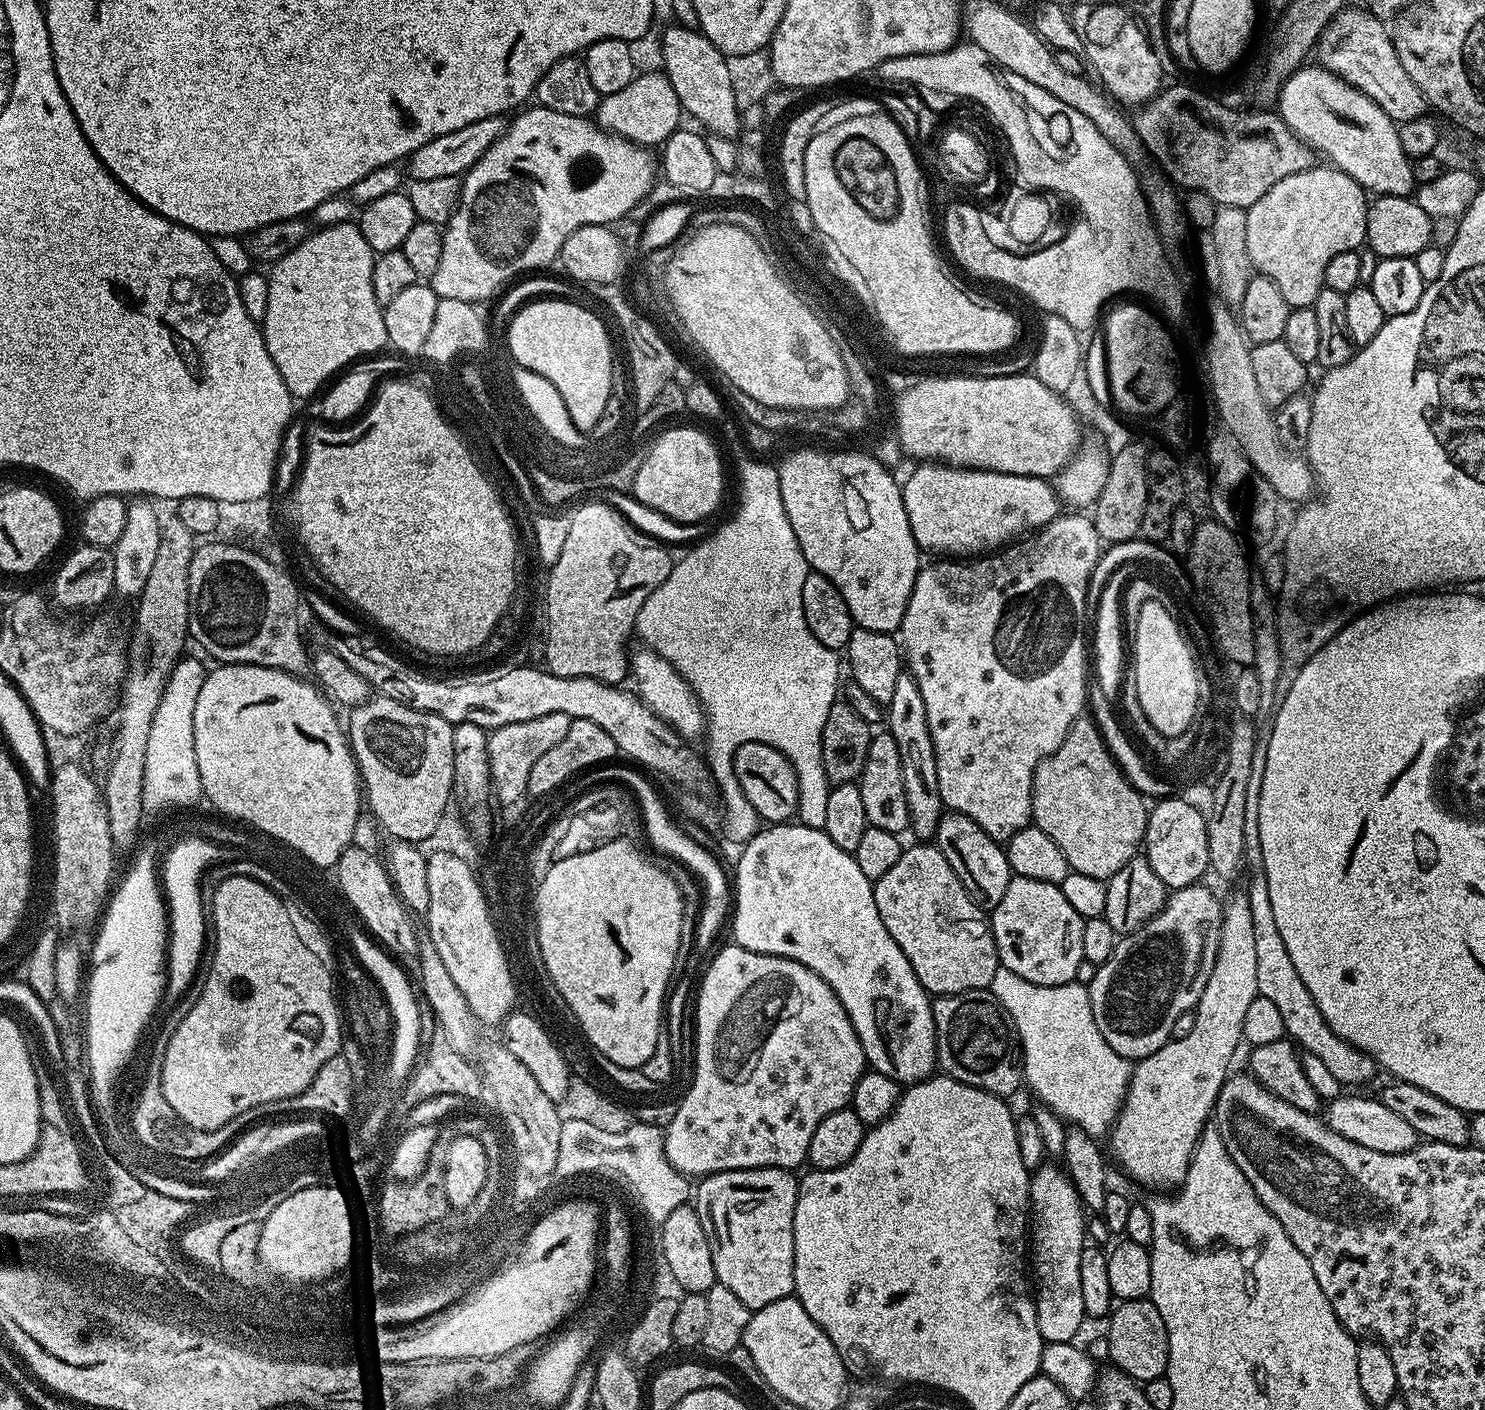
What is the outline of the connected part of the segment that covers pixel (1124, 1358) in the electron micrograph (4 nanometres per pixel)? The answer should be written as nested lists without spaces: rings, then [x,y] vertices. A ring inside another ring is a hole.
[[[1150,1298],[1121,1301],[1111,1312],[1108,1322],[1109,1360],[1137,1383],[1161,1379],[1168,1371],[1169,1342],[1162,1314]]]

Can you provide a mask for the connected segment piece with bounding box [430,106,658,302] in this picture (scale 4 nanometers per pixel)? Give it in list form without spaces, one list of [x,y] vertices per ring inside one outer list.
[[[539,106],[525,107],[516,115],[498,142],[462,177],[460,203],[443,229],[442,262],[430,277],[433,290],[442,300],[491,301],[513,278],[513,273],[555,265],[566,238],[574,230],[595,224],[615,225],[615,220],[622,219],[651,190],[656,176],[658,180],[657,157],[651,156],[645,145],[605,132],[589,117],[558,114],[558,110]]]

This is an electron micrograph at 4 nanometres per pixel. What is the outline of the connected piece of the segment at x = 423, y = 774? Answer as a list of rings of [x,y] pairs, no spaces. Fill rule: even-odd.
[[[379,694],[373,695],[368,703],[351,709],[347,716],[346,735],[360,770],[367,809],[369,806],[377,822],[392,835],[393,841],[406,840],[409,844],[419,845],[438,829],[438,822],[450,808],[448,799],[451,801],[454,796],[454,726],[446,722],[446,718],[438,718],[438,714],[402,706],[402,702],[394,702]]]

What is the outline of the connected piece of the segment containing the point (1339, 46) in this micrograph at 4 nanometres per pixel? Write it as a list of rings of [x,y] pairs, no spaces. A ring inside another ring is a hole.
[[[1346,6],[1329,21],[1319,38],[1319,52],[1319,67],[1336,73],[1347,84],[1366,94],[1366,98],[1382,106],[1382,110],[1386,110],[1388,117],[1397,125],[1423,120],[1429,115],[1430,105],[1424,91],[1412,81],[1408,68],[1402,66],[1402,58],[1398,58],[1398,50],[1394,50],[1389,25],[1367,8]]]

